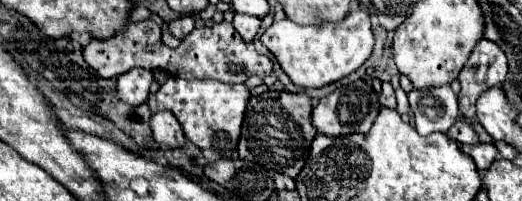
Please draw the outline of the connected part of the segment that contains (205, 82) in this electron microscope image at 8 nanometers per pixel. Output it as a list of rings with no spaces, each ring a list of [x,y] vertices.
[[[170,77],[156,93],[158,107],[168,109],[176,115],[176,119],[184,129],[184,135],[196,147],[212,149],[214,143],[220,141],[222,147],[216,145],[216,151],[222,151],[222,155],[226,157],[230,157],[232,151],[238,147],[248,97],[250,91],[242,83],[222,83],[218,79],[182,79],[182,77]]]

